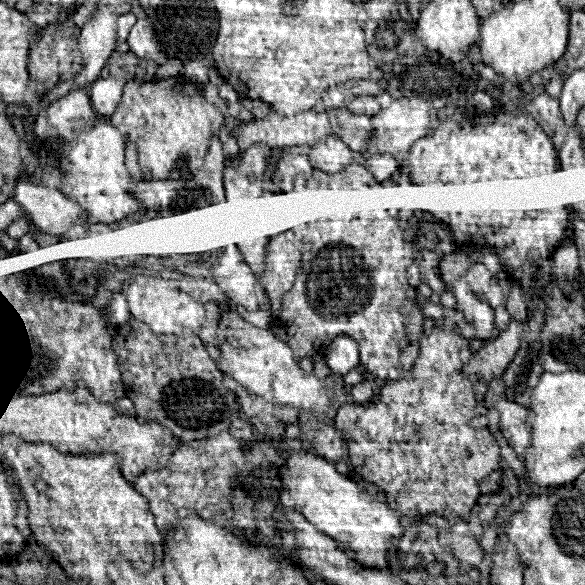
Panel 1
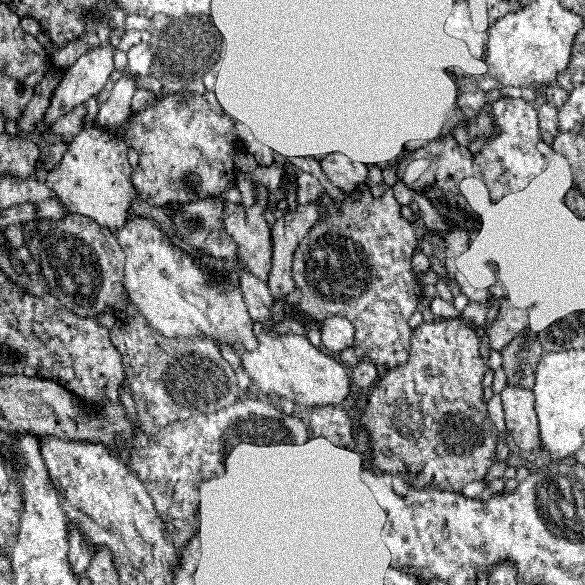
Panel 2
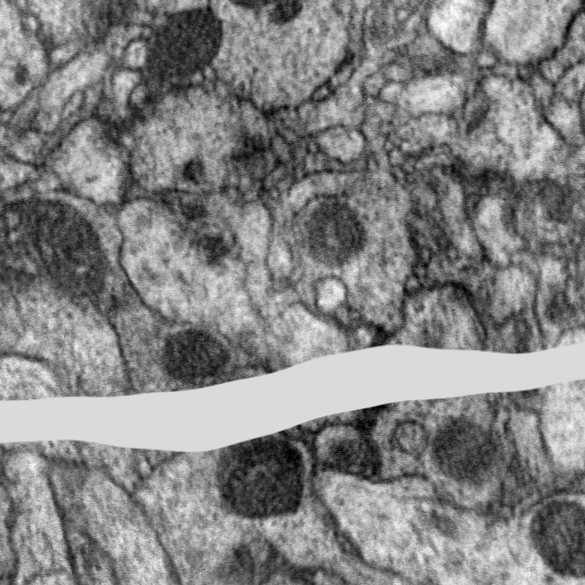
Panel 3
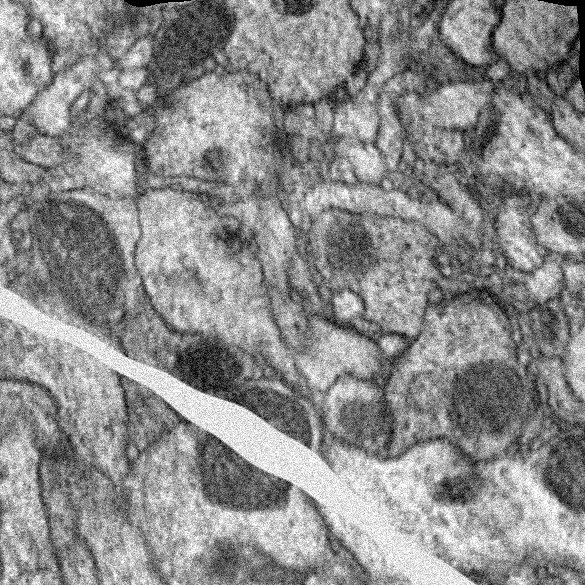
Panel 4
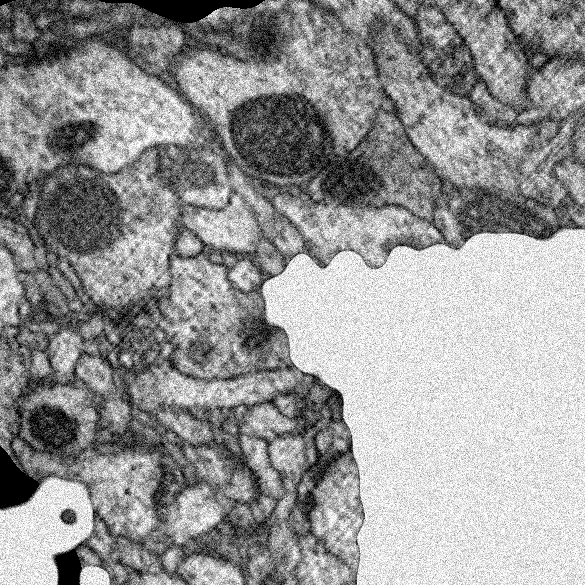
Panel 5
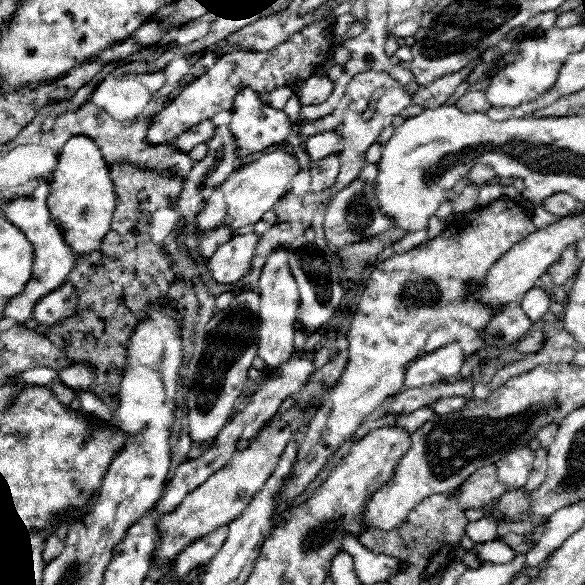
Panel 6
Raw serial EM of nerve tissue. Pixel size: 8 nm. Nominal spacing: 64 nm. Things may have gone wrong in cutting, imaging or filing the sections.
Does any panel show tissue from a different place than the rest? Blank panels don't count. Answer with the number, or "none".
6

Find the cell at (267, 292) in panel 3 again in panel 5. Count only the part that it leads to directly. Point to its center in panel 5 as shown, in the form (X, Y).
(276, 229)

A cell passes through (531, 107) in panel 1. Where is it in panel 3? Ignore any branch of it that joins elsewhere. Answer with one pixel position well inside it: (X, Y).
(544, 90)

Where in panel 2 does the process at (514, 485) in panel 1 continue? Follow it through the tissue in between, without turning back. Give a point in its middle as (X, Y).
(496, 412)

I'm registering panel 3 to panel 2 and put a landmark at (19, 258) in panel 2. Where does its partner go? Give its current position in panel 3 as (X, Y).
(16, 237)

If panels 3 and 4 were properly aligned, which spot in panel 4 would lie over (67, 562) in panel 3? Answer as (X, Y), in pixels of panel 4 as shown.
(52, 561)

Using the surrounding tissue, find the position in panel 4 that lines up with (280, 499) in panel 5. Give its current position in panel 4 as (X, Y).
(383, 83)

